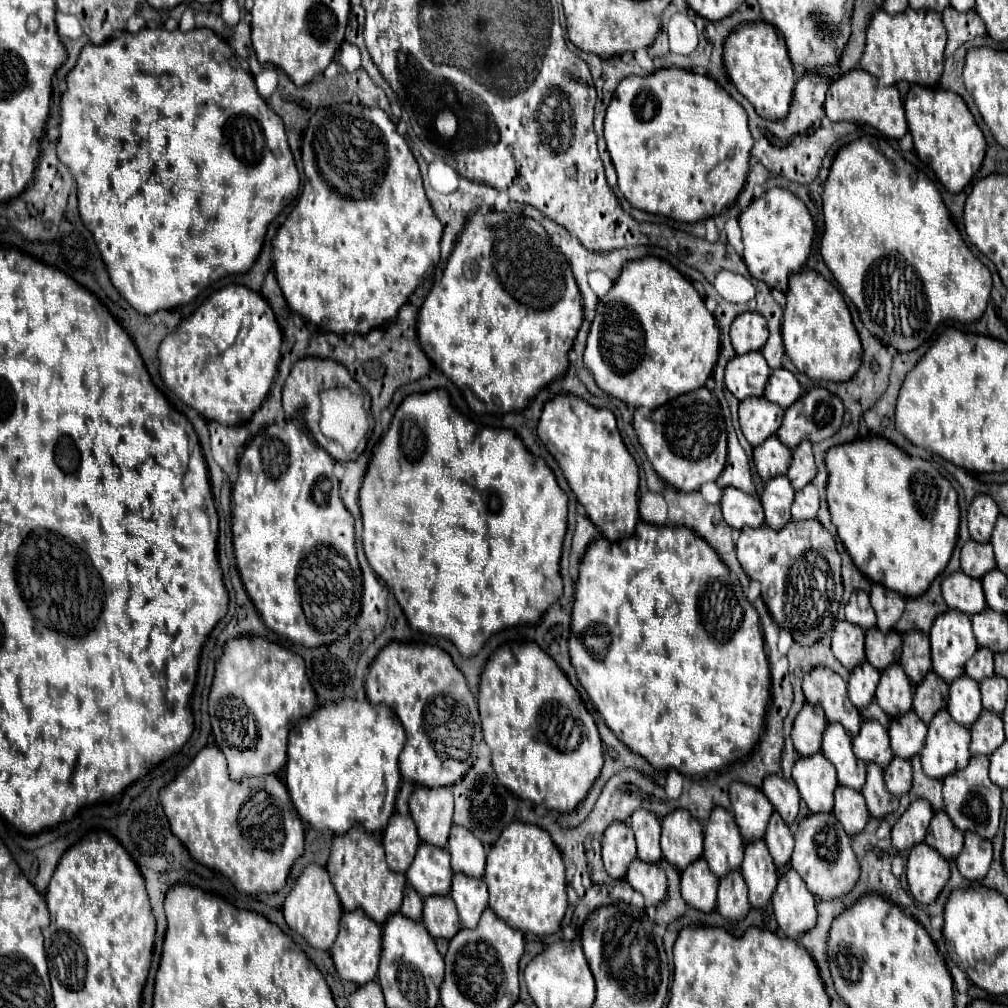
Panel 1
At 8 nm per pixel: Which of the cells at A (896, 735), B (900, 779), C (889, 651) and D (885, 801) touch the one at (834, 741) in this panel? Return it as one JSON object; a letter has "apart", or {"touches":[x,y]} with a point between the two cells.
{"A":"apart","B":"apart","C":"apart","D":{"touches":[865,777]}}

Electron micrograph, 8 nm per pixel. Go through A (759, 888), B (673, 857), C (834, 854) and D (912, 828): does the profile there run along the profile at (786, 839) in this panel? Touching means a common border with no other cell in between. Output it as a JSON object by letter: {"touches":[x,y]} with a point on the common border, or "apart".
{"A":{"touches":[770,855]},"B":"apart","C":{"touches":[794,846]},"D":"apart"}

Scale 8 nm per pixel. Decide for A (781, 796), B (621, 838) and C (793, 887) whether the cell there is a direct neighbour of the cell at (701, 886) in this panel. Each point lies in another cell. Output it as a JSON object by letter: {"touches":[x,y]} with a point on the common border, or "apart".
{"A":"apart","B":"apart","C":"apart"}

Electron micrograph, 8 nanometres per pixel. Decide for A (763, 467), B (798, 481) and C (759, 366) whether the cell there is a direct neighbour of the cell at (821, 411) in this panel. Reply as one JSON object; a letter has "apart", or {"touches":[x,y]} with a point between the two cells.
{"A":{"touches":[782,443]},"B":{"touches":[801,442]},"C":"apart"}

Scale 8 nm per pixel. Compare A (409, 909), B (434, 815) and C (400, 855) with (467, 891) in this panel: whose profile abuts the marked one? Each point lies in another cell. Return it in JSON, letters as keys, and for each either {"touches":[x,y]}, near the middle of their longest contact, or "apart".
{"A":"apart","B":"apart","C":"apart"}

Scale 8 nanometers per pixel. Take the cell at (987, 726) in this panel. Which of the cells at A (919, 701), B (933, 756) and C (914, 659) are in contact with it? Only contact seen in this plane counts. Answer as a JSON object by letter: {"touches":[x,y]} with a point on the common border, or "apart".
{"A":"apart","B":{"touches":[970,742]},"C":"apart"}

